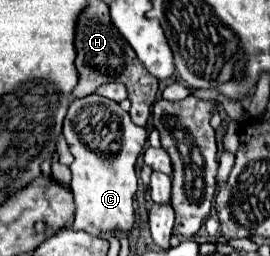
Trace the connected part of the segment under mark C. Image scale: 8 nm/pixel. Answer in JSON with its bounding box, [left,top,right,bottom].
[64,93,146,237]

